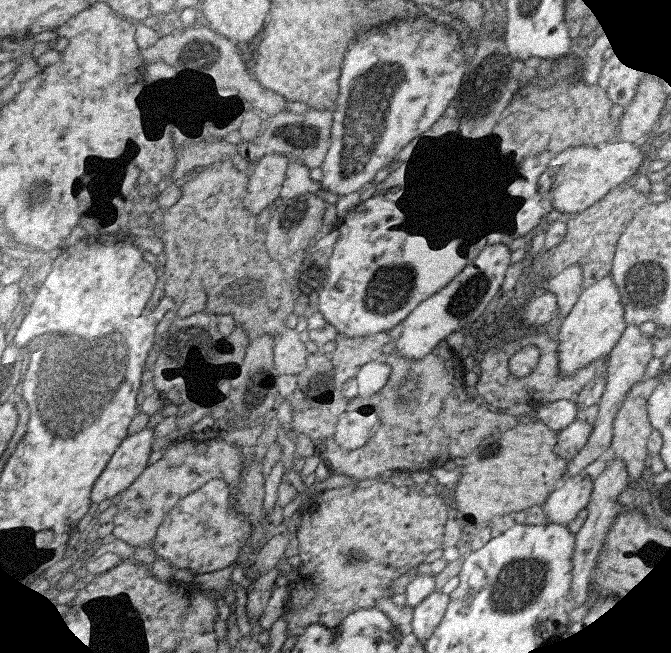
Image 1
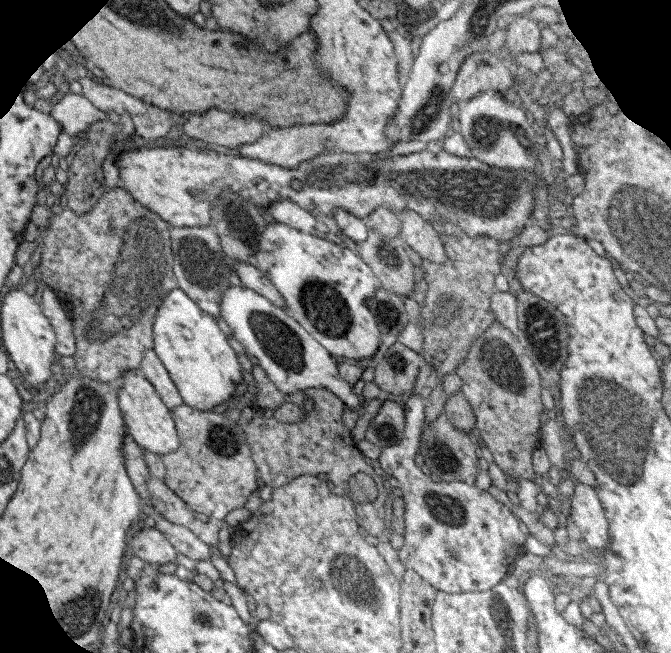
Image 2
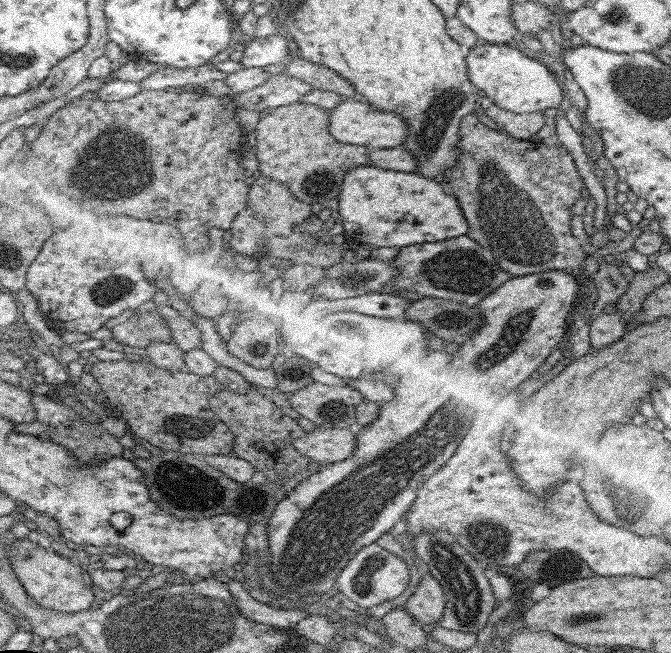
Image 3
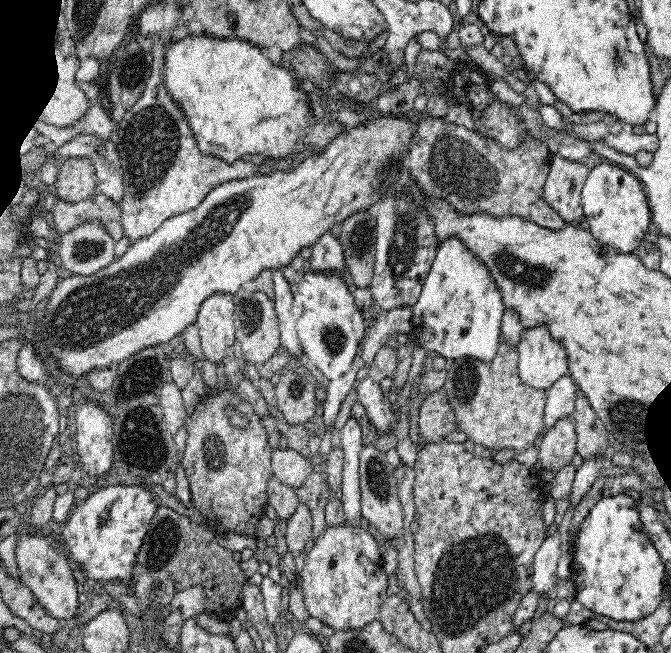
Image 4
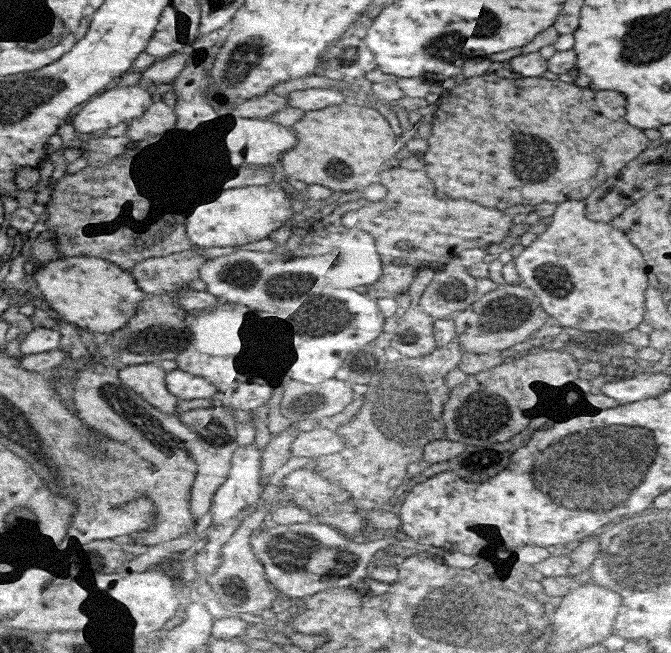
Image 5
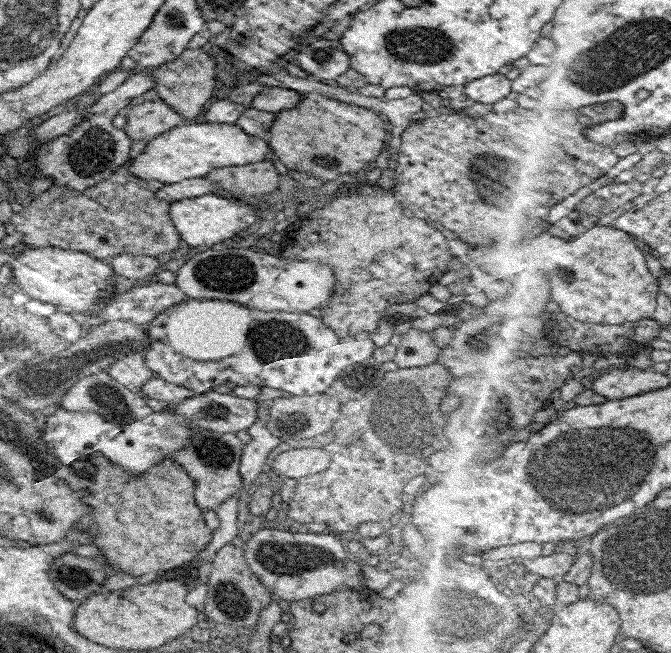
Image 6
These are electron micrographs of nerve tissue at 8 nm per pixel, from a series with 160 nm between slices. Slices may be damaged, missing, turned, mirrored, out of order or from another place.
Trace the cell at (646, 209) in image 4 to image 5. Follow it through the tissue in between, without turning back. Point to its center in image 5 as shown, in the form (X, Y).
(118, 105)

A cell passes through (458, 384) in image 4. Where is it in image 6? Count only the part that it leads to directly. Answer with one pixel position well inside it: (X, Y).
(323, 137)

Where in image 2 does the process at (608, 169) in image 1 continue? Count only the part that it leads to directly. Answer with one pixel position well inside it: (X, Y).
(179, 185)

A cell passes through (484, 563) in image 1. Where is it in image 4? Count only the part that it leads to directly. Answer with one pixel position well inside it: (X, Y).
(617, 572)

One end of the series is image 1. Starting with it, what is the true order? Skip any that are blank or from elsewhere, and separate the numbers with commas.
1, 6, 5, 2, 3, 4

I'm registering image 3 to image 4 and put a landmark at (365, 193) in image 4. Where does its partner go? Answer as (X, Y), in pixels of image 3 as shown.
(477, 322)

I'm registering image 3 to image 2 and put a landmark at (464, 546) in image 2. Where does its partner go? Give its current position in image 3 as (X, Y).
(77, 282)

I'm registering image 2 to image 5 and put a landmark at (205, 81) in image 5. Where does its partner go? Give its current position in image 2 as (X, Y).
(59, 402)

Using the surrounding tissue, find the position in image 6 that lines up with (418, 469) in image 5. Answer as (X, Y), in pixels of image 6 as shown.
(423, 483)

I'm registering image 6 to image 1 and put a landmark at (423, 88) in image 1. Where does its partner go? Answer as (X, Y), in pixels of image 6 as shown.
(69, 432)

